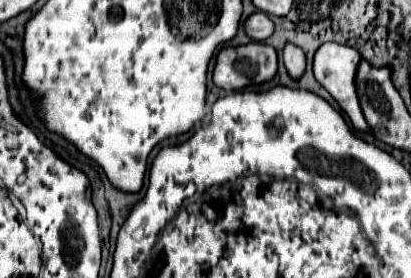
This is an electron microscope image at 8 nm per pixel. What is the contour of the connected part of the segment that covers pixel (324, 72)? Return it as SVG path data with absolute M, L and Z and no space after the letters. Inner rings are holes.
M323 43L313 59L313 73L315 79L331 93L331 97L339 103L339 107L349 115L349 121L353 123L353 127L361 133L371 133L369 123L365 121L363 113L361 113L361 105L359 105L359 97L357 97L357 89L355 89L355 75L357 75L357 61L361 61L361 55L357 49L347 47L347 45L339 45L339 43Z

